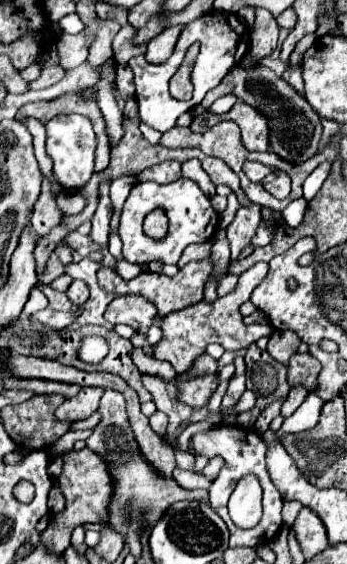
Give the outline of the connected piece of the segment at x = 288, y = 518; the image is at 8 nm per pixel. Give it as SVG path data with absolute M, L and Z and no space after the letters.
M287 501L284 503L282 508L282 518L283 518L283 526L292 525L294 521L296 521L296 517L298 517L298 511L302 508L300 502L297 501Z

